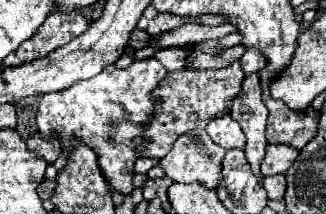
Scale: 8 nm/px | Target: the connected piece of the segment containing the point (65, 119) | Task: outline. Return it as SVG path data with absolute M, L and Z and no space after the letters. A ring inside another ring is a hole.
M135 60L129 68L107 66L101 74L69 86L69 90L43 94L37 126L41 138L49 140L55 136L61 142L61 148L67 152L67 158L73 152L73 140L89 146L97 154L99 168L105 176L105 182L111 190L129 196L133 192L133 164L139 158L133 138L141 138L145 126L153 120L153 96L151 92L165 78L165 66L155 60Z

